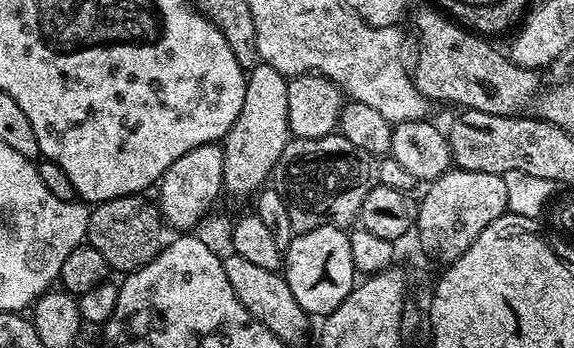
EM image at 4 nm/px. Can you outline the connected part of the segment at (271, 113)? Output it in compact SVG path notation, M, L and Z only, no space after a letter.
M258 64L247 75L244 83L246 96L242 112L222 139L224 148L224 190L236 198L255 195L265 185L264 177L276 169L278 156L290 140L286 116L286 88L288 78L269 66Z

